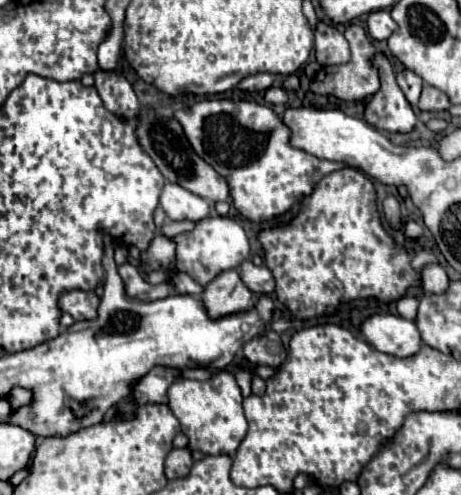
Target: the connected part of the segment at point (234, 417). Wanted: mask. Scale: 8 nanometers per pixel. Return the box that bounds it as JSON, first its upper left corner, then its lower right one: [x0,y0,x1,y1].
[169,371,247,455]

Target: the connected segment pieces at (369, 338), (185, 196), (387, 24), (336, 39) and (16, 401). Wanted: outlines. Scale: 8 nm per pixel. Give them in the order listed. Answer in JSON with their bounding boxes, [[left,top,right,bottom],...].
[[361,315,421,357],[159,183,209,221],[367,11,395,41],[315,21,351,65],[9,387,33,411]]

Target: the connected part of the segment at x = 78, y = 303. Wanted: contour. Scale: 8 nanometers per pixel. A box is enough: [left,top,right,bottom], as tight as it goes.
[59,291,99,321]

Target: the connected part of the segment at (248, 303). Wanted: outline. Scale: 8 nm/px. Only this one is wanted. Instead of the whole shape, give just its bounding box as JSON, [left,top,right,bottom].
[203,269,253,319]

